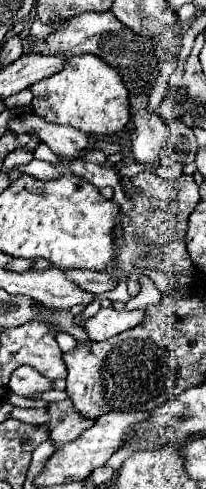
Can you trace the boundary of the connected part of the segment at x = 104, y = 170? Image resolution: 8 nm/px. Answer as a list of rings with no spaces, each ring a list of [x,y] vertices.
[[[74,162],[70,166],[70,170],[72,170],[74,176],[86,178],[96,188],[111,187],[114,191],[114,202],[122,206],[122,214],[130,214],[130,210],[134,208],[120,186],[118,169],[98,164],[88,164],[88,162]]]

